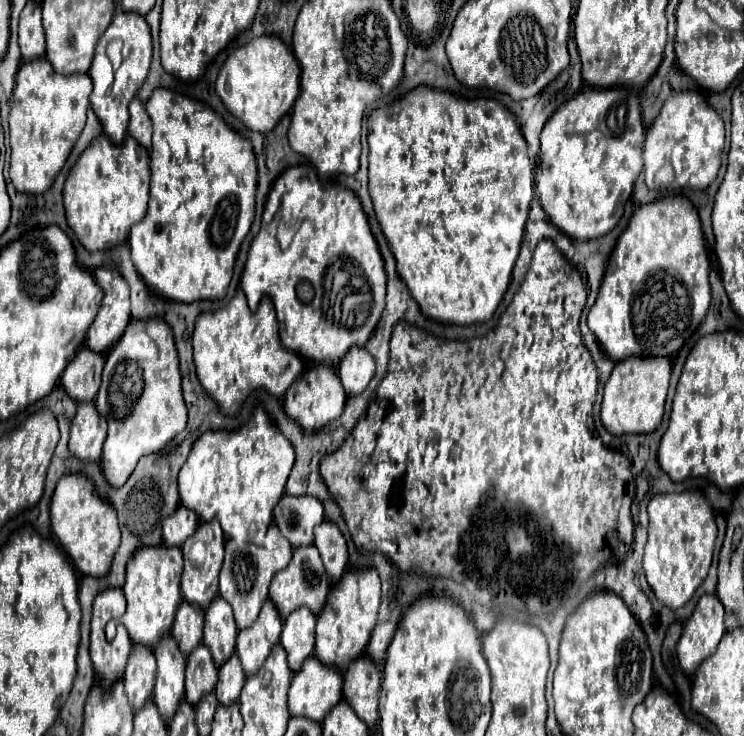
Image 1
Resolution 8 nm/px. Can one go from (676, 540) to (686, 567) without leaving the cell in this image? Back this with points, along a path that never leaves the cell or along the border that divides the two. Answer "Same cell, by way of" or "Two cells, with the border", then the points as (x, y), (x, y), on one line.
Same cell, by way of (681, 554)

